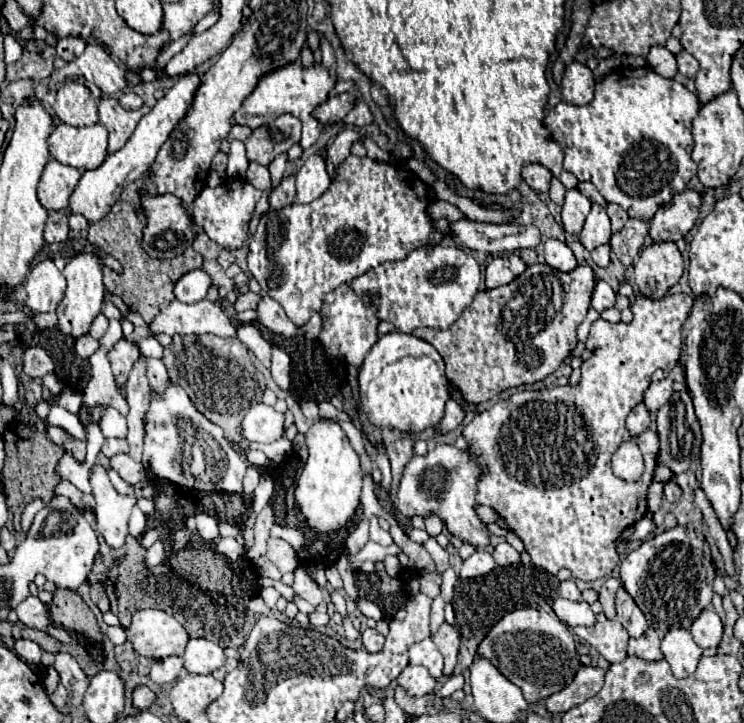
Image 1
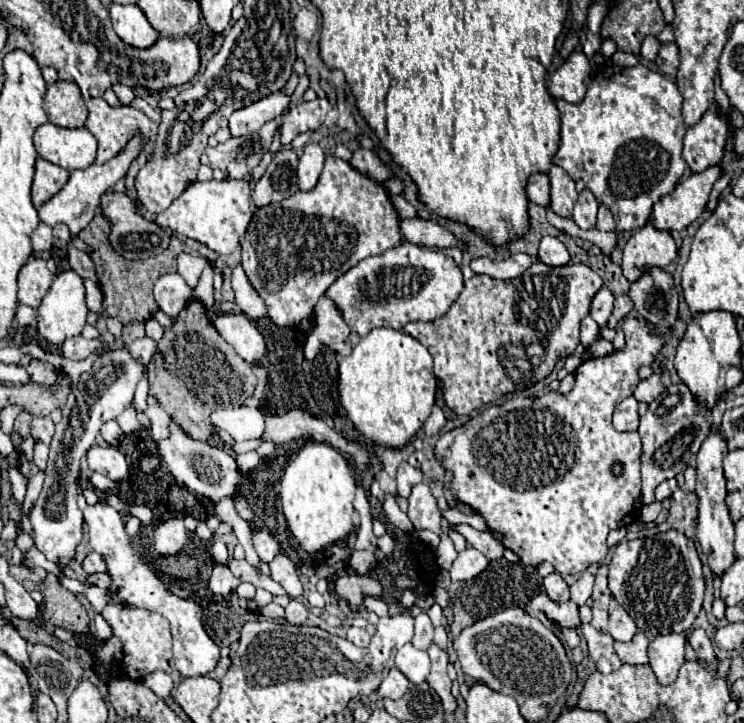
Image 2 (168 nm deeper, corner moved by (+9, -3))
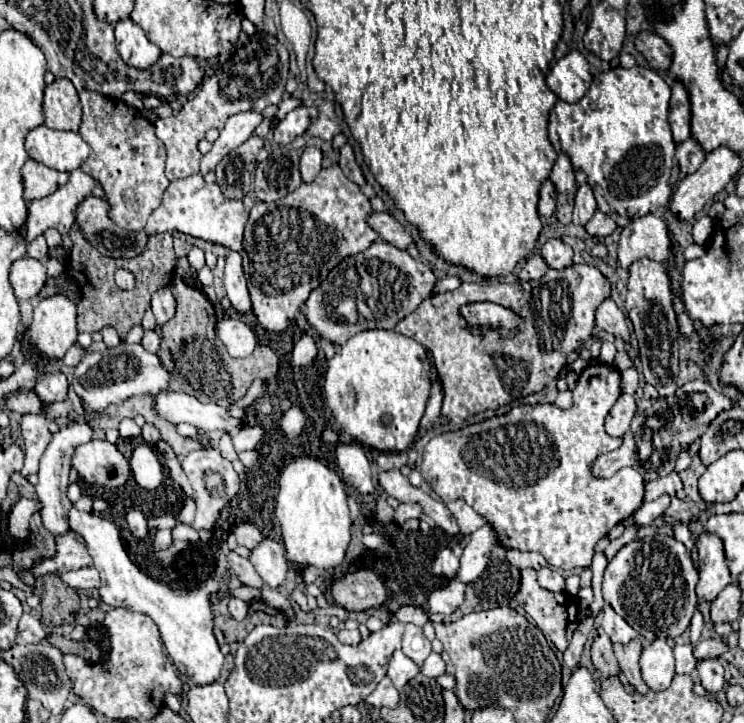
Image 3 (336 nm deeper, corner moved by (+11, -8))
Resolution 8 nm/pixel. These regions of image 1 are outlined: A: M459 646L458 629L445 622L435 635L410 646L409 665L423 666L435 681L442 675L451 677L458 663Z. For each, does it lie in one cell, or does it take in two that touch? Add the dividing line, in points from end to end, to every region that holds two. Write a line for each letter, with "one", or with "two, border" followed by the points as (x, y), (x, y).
A: two, border (432, 637), (432, 641), (443, 658), (442, 674)

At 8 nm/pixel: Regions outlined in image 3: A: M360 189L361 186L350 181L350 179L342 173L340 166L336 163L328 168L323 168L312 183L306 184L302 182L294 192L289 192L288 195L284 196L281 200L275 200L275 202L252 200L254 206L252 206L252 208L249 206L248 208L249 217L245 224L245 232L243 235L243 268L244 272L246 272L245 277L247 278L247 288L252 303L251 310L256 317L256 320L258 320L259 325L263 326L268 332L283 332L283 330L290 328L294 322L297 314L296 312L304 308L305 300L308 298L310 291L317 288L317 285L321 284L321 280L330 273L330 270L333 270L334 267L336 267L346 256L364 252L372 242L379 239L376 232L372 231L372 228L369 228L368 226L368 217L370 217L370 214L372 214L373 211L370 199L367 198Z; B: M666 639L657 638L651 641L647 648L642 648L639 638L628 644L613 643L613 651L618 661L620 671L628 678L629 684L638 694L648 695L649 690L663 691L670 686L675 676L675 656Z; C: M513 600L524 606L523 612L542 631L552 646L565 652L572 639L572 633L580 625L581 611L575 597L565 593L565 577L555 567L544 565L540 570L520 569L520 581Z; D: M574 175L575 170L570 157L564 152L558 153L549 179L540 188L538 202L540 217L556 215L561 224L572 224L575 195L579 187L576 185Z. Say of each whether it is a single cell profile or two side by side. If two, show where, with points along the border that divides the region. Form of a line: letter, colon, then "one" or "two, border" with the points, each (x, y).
A: one
B: two, border (643, 649), (639, 655), (639, 671), (642, 681), (650, 689)
C: two, border (537, 571), (536, 580), (543, 587), (551, 591), (564, 593)
D: two, border (548, 179), (553, 183), (556, 193), (556, 214)

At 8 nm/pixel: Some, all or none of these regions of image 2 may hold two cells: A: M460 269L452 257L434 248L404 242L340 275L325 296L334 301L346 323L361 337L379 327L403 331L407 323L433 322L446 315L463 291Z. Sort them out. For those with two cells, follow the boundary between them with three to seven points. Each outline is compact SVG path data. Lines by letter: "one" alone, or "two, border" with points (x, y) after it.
A: one

